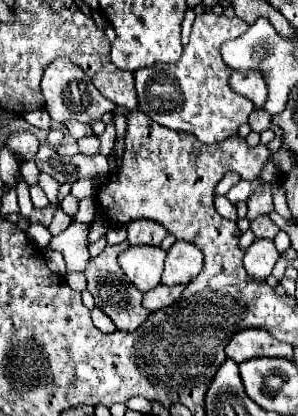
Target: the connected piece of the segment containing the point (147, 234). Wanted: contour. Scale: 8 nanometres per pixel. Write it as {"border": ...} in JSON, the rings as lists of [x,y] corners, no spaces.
{"border":[[[133,220],[129,230],[129,242],[135,244],[147,244],[147,246],[159,246],[161,240],[167,236],[167,230],[161,224],[155,224],[153,220]]]}

